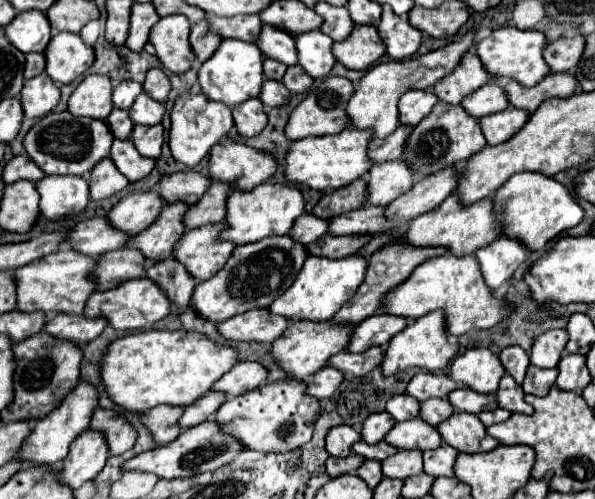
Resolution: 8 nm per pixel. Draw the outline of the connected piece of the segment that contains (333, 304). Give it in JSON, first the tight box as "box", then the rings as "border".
{"box":[268,255,366,321],"border":[[[358,255],[346,257],[346,259],[314,259],[308,257],[302,271],[298,273],[296,281],[288,291],[284,291],[268,309],[274,315],[282,315],[290,321],[328,321],[336,315],[336,311],[354,295],[354,291],[360,287],[362,279],[366,275],[366,261]]]}

